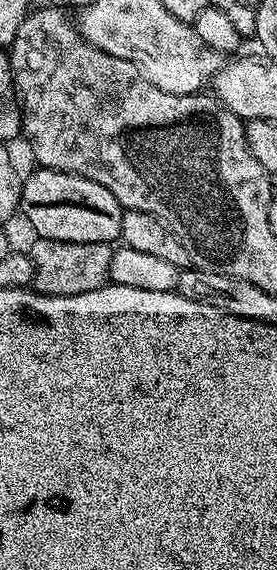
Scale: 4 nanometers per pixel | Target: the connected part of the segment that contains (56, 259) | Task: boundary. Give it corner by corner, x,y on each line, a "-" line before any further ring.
38,237
28,246
34,264
33,290
44,295
80,295
84,291
96,291
110,281
110,268
115,246
110,243
68,243
47,237

